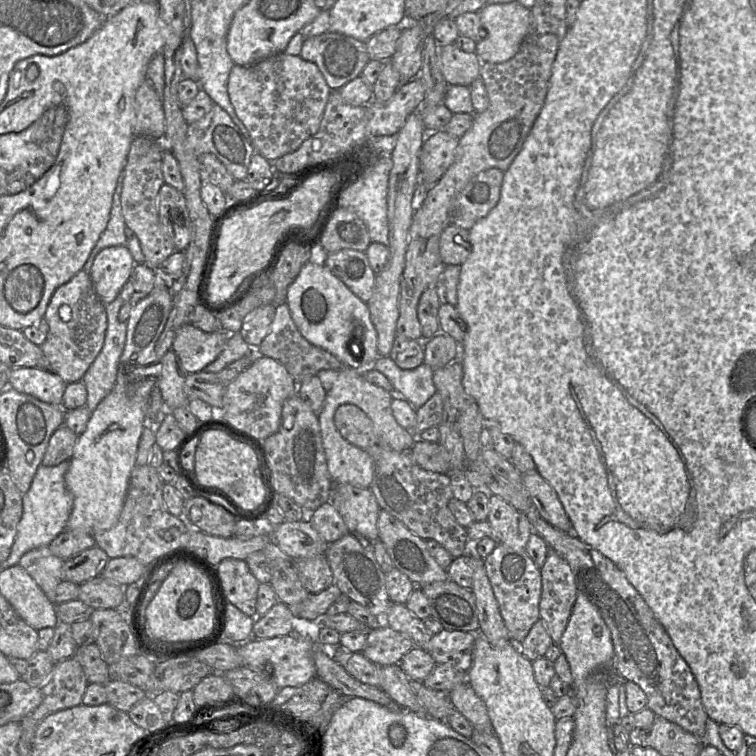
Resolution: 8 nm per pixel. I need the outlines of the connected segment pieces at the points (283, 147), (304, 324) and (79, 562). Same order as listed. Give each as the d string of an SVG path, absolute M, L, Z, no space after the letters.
M284 53L248 66L234 65L228 79L235 113L248 130L255 153L268 161L296 151L317 132L330 92L316 64Z
M307 262L288 287L286 304L303 337L333 354L344 367L364 370L380 356L377 350L378 335L367 303L356 296L325 265Z
M97 545L86 549L75 557L65 560L62 566L62 581L82 584L99 576L105 568L109 557Z

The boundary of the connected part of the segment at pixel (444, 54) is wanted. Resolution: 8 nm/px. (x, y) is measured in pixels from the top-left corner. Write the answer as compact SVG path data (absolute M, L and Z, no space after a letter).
M454 44L440 46L440 70L449 85L470 86L480 78L481 60L475 52L465 52Z

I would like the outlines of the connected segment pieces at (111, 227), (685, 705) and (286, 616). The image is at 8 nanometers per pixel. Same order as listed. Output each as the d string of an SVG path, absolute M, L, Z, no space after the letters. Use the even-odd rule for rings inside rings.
M124 169L120 174L115 192L113 195L112 208L110 212L110 218L106 229L100 236L93 250L91 251L88 260L86 261L83 271L90 273L92 264L97 256L97 254L104 248L113 246L125 246L128 248L128 239L125 236L125 221L122 214L121 208L121 193L124 181Z
M535 509L525 515L530 520L533 532L545 540L550 550L567 561L578 592L583 593L596 607L609 628L614 648L612 665L616 671L625 681L636 683L644 691L647 707L657 717L679 725L704 741L708 715L702 704L697 680L664 627L624 573L574 533L563 532L549 524Z
M277 601L263 616L257 613L253 618L252 638L265 639L285 636L293 631L293 610L286 604Z

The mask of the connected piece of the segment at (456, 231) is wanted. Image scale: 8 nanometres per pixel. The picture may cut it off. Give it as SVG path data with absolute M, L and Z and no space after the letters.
M448 225L440 236L440 257L445 265L462 265L471 252L469 230Z

